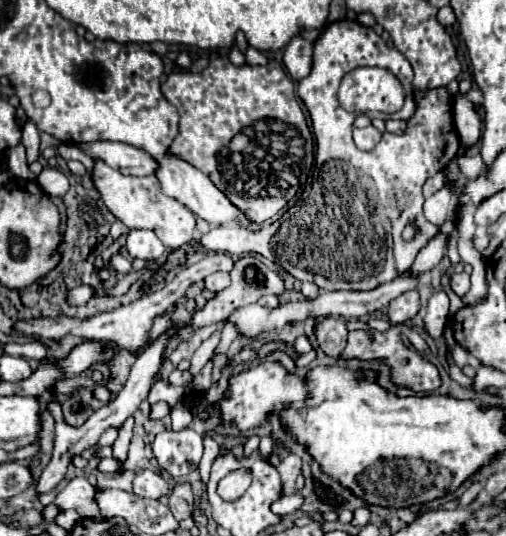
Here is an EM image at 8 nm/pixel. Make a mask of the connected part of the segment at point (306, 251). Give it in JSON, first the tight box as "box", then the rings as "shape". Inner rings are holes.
{"box":[200,20,460,290],"shape":[[[356,20],[332,22],[326,26],[314,44],[312,72],[297,84],[297,96],[310,112],[318,148],[318,162],[308,198],[294,204],[294,212],[282,214],[280,220],[256,232],[242,224],[212,226],[210,232],[200,238],[200,244],[208,252],[228,252],[232,256],[256,252],[278,262],[296,280],[314,282],[322,290],[374,290],[380,284],[394,280],[398,274],[406,274],[414,264],[416,254],[440,232],[440,226],[424,218],[422,186],[430,176],[446,170],[460,148],[450,104],[452,94],[442,86],[420,92],[420,98],[415,102],[413,77],[410,62],[396,48],[388,48],[372,28],[366,28]],[[368,110],[396,112],[390,118],[398,120],[406,120],[410,114],[412,118],[406,120],[406,130],[402,134],[386,131],[376,148],[362,152],[354,146],[352,133],[356,115],[350,112]],[[318,164],[322,164],[322,168],[318,168]],[[408,222],[420,228],[420,234],[412,242],[402,240],[402,230]],[[298,240],[302,240],[302,244],[298,244]]]}

